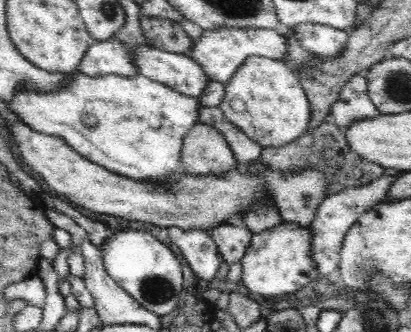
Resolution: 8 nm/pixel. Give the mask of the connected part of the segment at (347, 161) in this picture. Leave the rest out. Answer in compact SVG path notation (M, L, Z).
M320 124L316 130L305 132L292 142L281 147L263 147L260 161L274 172L282 176L296 176L304 170L315 168L320 174L330 178L326 181L325 196L330 198L350 188L358 188L372 184L383 174L384 169L379 164L370 164L360 160L349 148L343 133L336 124Z

